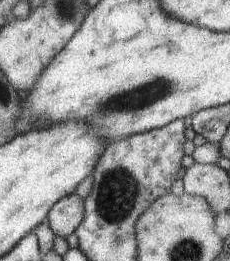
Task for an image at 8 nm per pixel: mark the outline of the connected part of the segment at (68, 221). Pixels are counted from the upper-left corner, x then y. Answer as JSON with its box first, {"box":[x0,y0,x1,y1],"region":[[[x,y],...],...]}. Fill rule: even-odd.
{"box":[49,193,87,237],"region":[[[78,193],[68,195],[53,208],[49,223],[57,236],[68,237],[77,233],[87,217],[86,200]]]}

